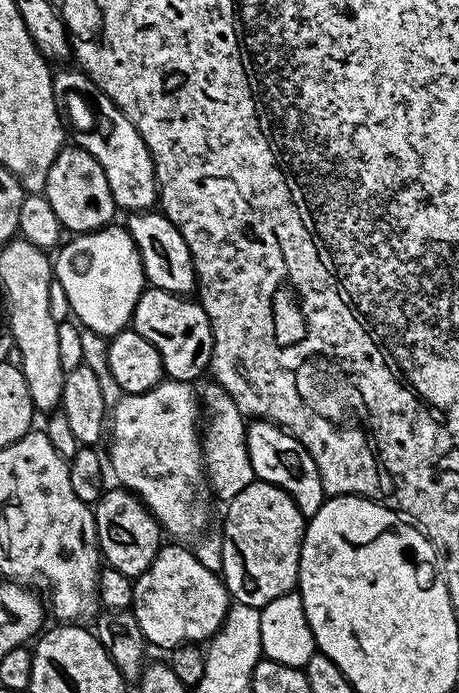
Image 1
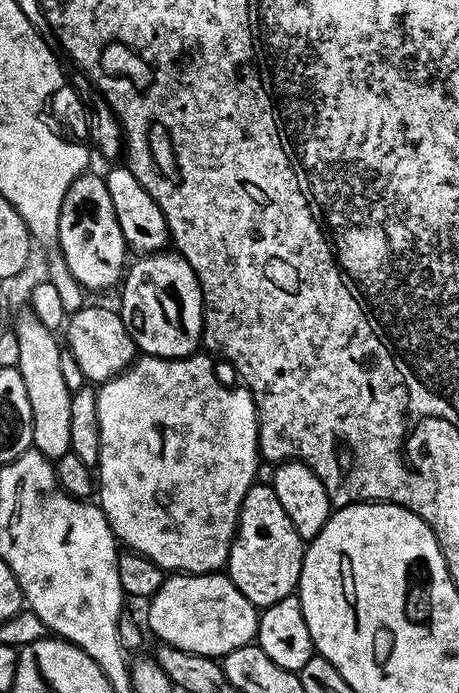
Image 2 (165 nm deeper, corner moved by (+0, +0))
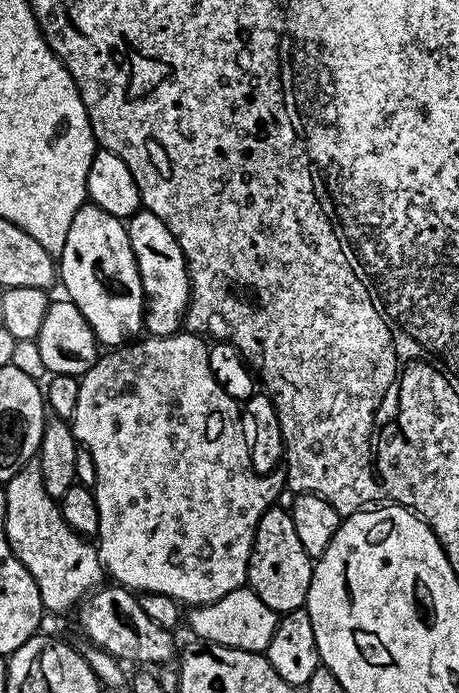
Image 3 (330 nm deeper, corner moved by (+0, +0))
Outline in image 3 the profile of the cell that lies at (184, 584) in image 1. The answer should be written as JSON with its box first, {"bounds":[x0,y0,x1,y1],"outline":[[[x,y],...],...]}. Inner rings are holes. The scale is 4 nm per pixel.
{"bounds":[186,586,278,653],"outline":[[[245,586],[243,588],[235,588],[230,594],[226,594],[222,598],[218,598],[209,604],[201,604],[193,607],[192,612],[187,613],[186,624],[192,627],[192,632],[201,641],[210,644],[221,644],[227,648],[237,648],[238,650],[246,650],[247,652],[267,653],[270,638],[274,638],[274,630],[276,629],[276,621],[278,613],[270,610],[270,606],[266,606],[266,602],[262,602],[262,598],[258,598],[258,594],[254,594],[252,589]]]}

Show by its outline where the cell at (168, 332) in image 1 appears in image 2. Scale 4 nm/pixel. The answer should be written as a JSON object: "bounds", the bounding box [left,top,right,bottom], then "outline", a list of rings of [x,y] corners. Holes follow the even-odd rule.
{"bounds":[119,250,206,360],"outline":[[[172,250],[141,255],[125,271],[119,292],[120,317],[143,355],[180,360],[201,347],[206,305],[198,278],[183,256]]]}

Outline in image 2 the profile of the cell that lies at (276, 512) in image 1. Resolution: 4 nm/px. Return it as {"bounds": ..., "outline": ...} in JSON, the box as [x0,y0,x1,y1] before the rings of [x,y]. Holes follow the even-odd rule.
{"bounds":[226,482,306,609],"outline":[[[257,482],[250,490],[246,490],[246,498],[242,498],[242,510],[236,523],[236,537],[232,540],[230,554],[226,565],[226,575],[246,594],[246,598],[255,604],[257,609],[269,608],[274,602],[293,595],[297,591],[306,544],[301,540],[294,522],[290,522],[290,514],[282,510],[282,502],[278,502],[278,494],[274,494],[271,483]]]}

